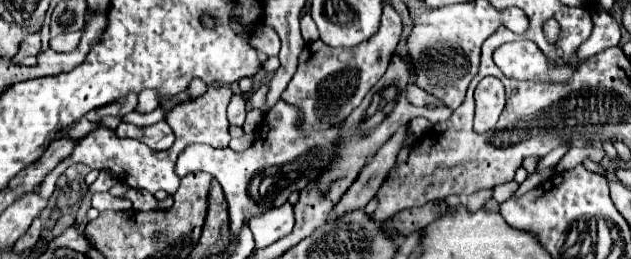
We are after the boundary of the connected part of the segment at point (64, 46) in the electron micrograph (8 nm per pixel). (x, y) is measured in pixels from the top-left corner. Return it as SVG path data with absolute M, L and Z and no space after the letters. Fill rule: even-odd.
M77 31L77 33L67 33L67 35L57 35L57 37L51 37L51 49L53 51L73 51L77 45L79 45L79 39L81 39L81 33L83 31Z

